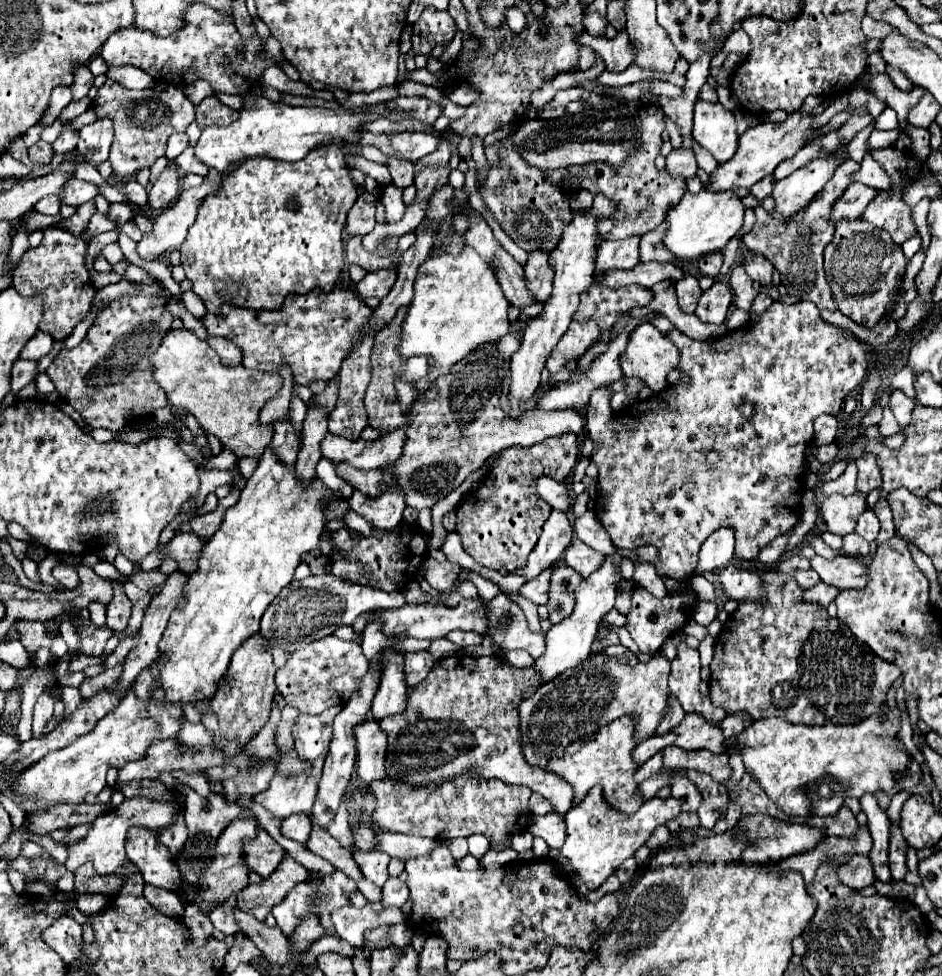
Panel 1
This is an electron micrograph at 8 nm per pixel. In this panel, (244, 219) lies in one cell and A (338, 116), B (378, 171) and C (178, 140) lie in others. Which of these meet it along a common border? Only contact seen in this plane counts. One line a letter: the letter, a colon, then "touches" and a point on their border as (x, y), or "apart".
A: touches (282, 160)
B: touches (346, 163)
C: apart

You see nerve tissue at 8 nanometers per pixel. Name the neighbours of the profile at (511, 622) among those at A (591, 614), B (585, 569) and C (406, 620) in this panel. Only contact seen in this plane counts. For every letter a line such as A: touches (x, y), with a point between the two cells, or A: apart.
A: touches (545, 647)
B: apart
C: touches (484, 616)

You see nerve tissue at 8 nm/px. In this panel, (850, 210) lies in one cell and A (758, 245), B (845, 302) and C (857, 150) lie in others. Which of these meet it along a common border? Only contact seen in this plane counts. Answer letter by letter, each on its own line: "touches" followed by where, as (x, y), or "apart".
A: touches (834, 202)
B: touches (847, 220)
C: apart

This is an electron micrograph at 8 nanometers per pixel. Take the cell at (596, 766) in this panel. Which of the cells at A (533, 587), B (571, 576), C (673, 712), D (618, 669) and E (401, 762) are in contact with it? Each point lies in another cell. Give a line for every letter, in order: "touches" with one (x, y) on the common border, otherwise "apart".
A: apart
B: apart
C: apart
D: touches (610, 722)
E: touches (562, 779)

